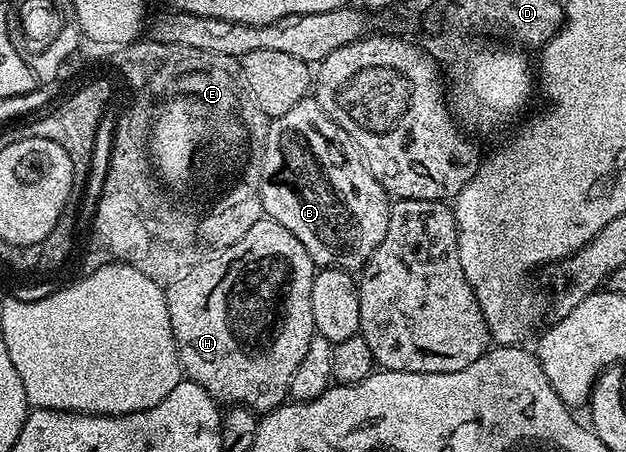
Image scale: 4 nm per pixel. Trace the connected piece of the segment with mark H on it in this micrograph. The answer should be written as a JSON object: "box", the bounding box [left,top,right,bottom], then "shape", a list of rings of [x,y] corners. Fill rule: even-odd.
{"box":[163,216,318,412],"shape":[[[267,216],[258,219],[254,226],[236,243],[230,244],[217,253],[213,258],[208,258],[205,262],[190,267],[188,271],[184,270],[173,282],[167,283],[163,287],[166,308],[170,312],[170,328],[176,337],[176,351],[180,357],[180,369],[183,377],[189,382],[206,388],[206,392],[217,404],[239,404],[257,412],[277,410],[279,406],[283,406],[285,402],[289,401],[290,380],[294,380],[294,372],[298,372],[298,364],[302,364],[302,360],[306,356],[306,348],[310,348],[310,340],[316,334],[314,312],[310,308],[310,292],[314,288],[318,267],[315,262],[310,260],[310,252],[306,252],[306,248],[302,248],[302,240],[298,240],[298,236],[294,236],[294,232],[282,228],[282,224],[278,224]]]}

